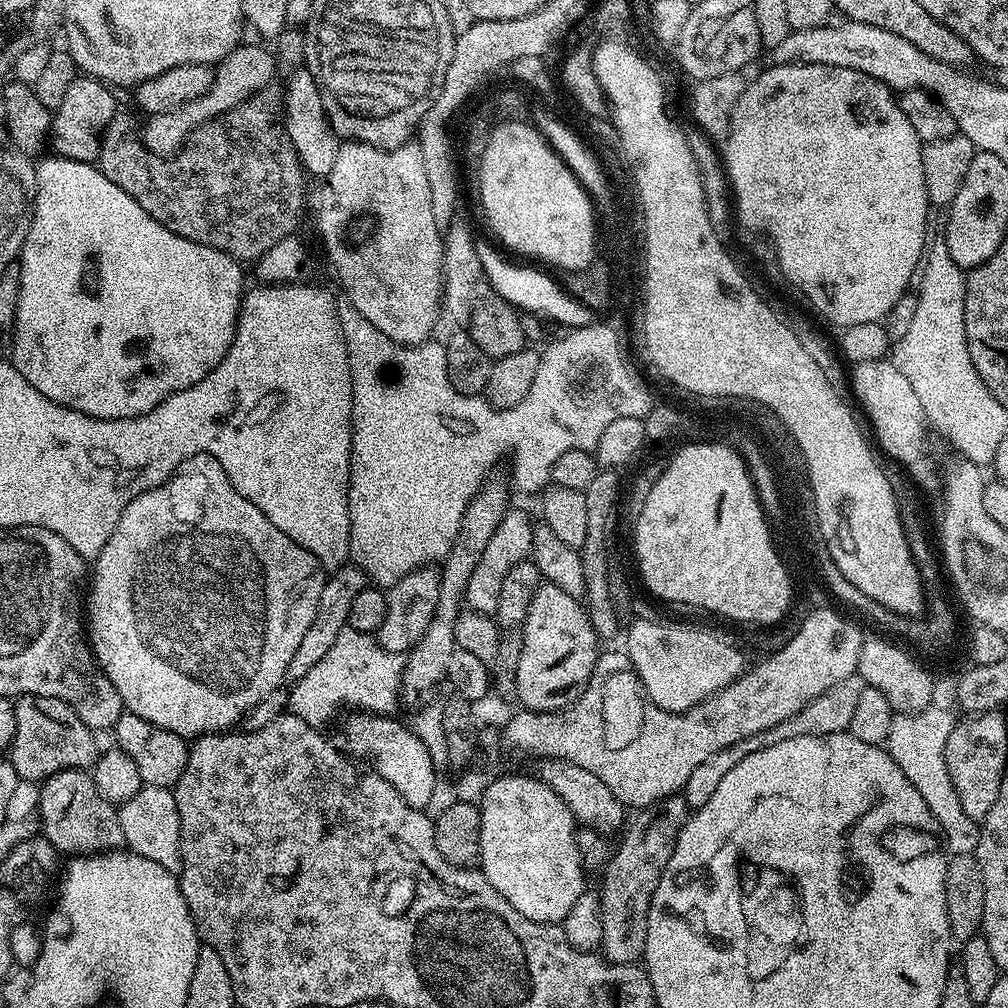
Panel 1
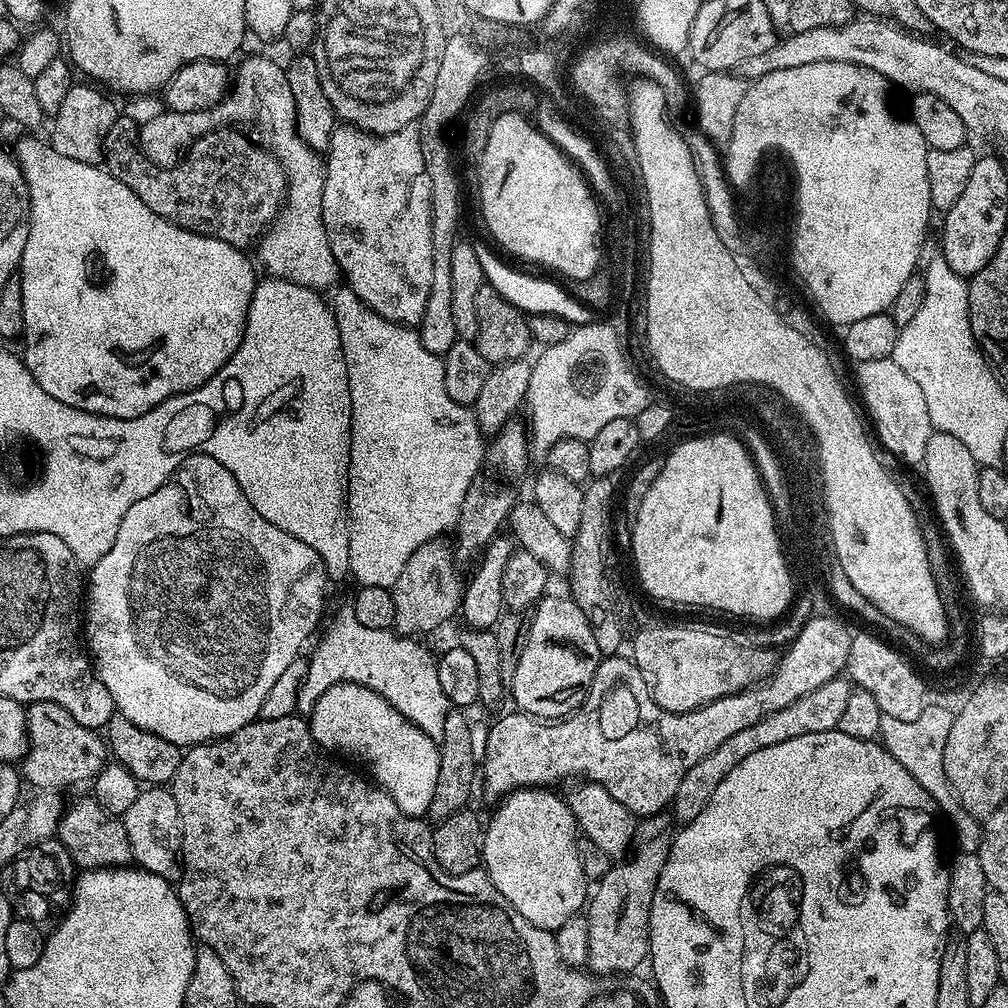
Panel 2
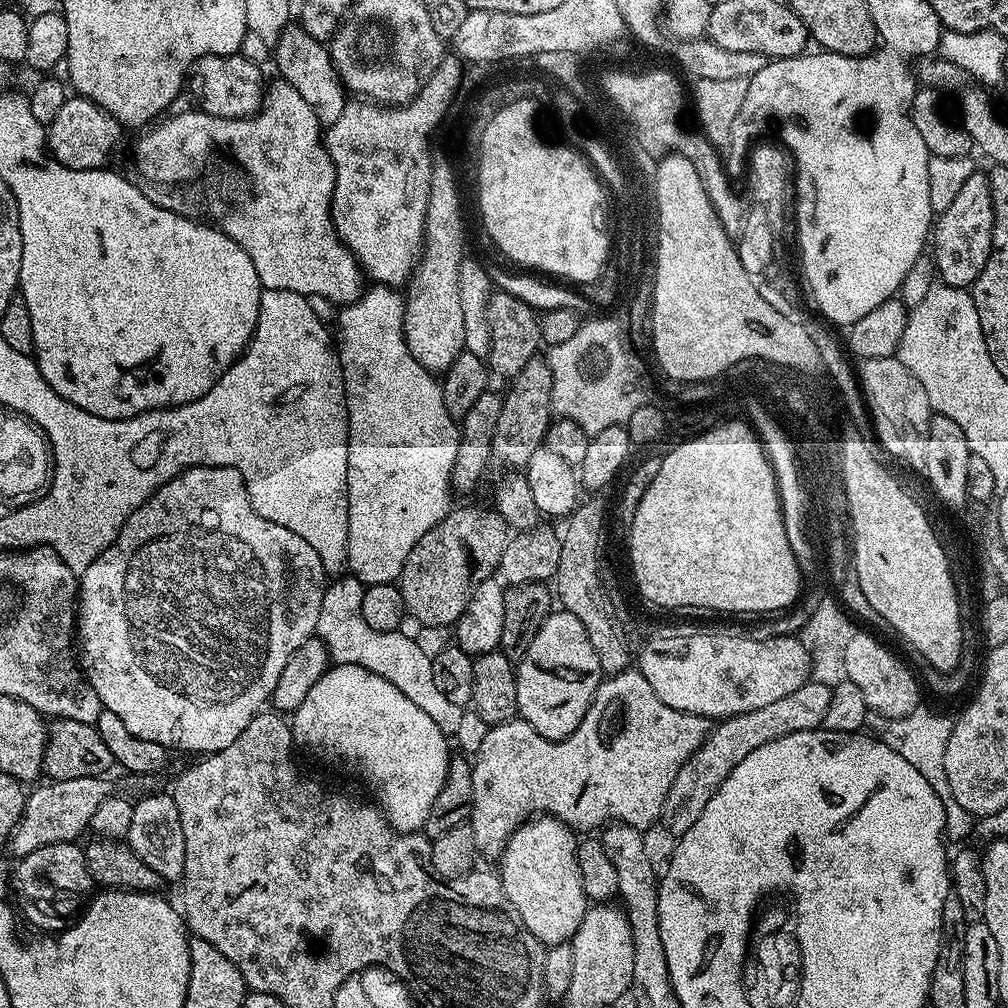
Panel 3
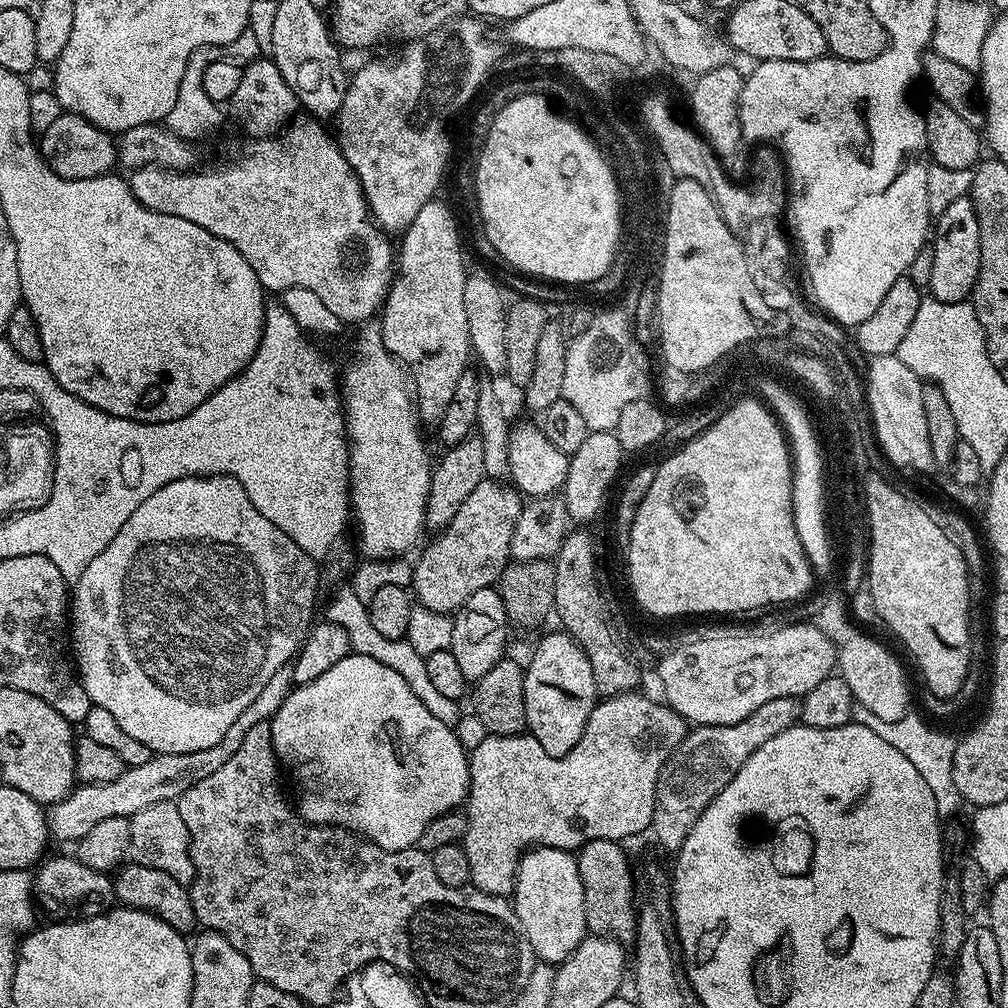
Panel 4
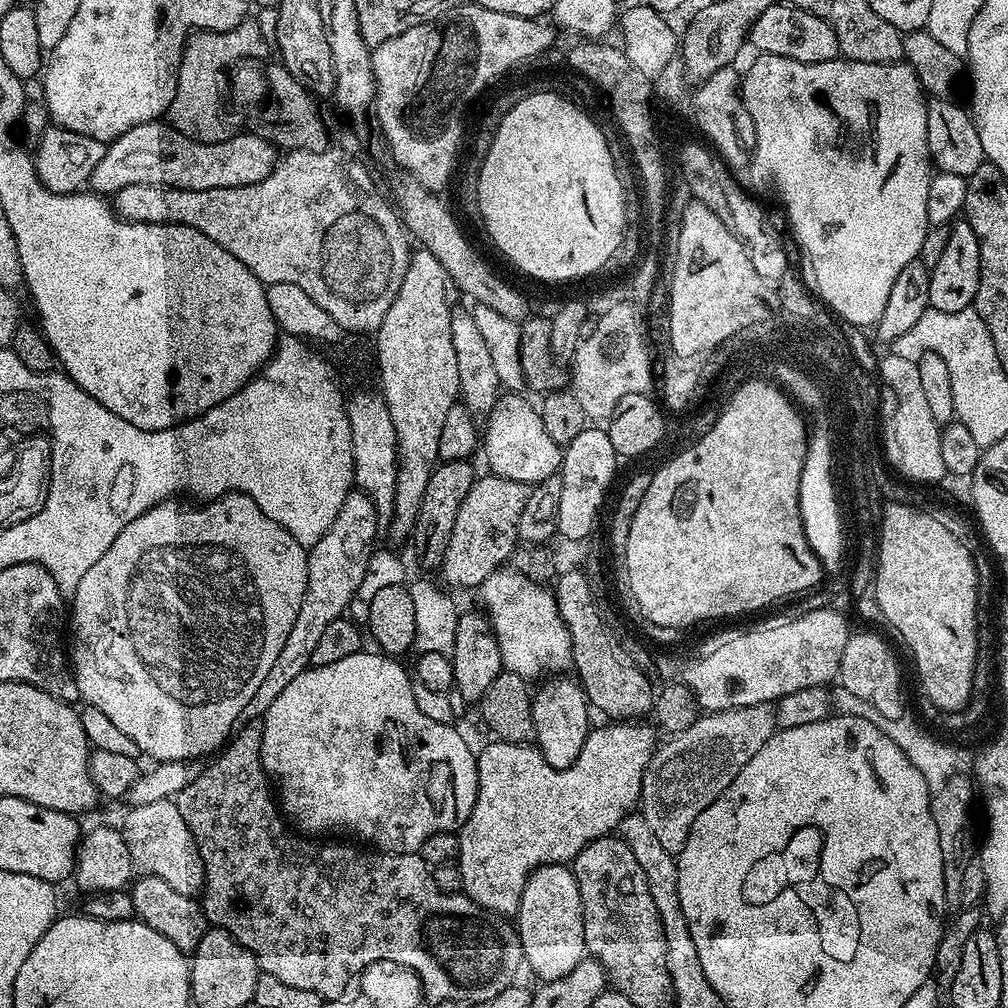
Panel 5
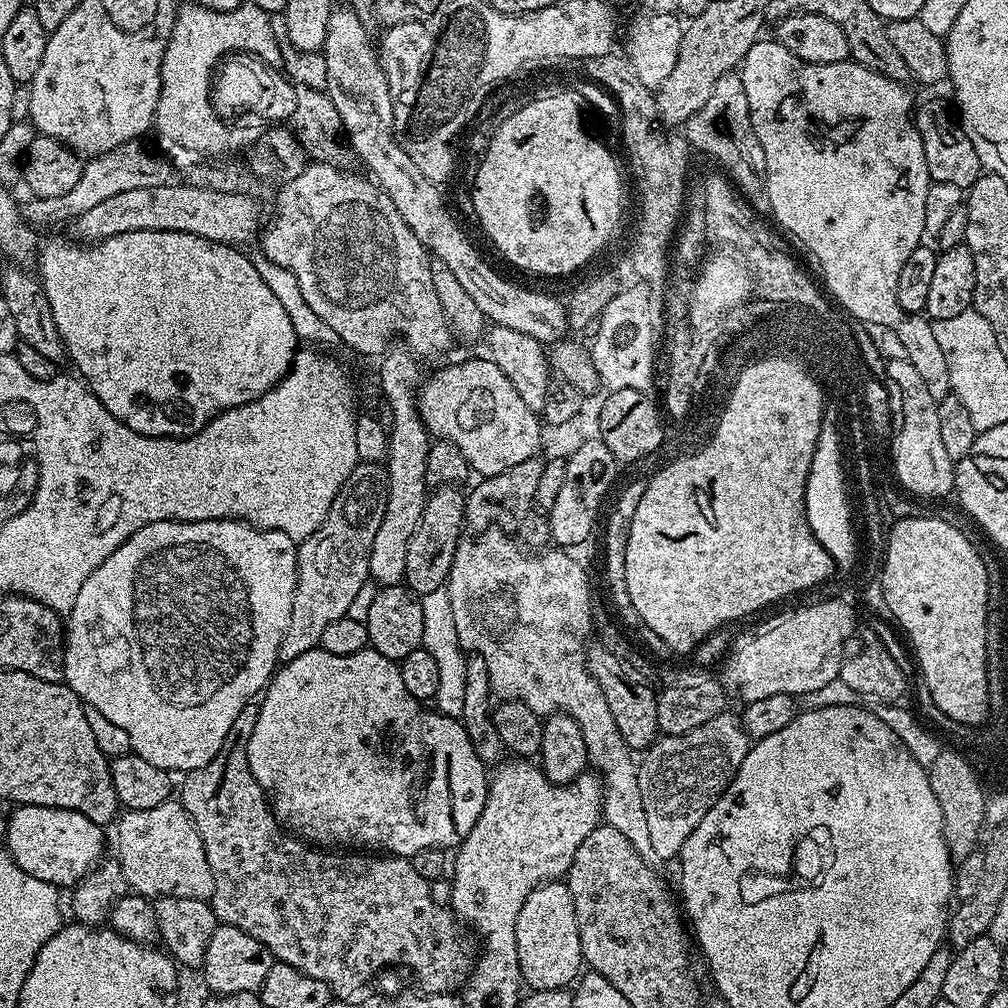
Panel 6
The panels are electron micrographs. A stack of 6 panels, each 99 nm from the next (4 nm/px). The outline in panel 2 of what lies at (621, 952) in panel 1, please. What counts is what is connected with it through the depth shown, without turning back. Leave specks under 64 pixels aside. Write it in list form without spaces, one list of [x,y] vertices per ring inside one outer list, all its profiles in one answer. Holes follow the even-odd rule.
[[[657,814],[643,817],[637,823],[636,833],[632,839],[634,847],[630,857],[623,862],[616,862],[609,867],[605,876],[595,881],[590,892],[590,899],[586,904],[586,919],[588,921],[588,933],[590,934],[590,946],[588,950],[587,967],[593,973],[610,976],[613,974],[632,974],[637,971],[640,963],[649,959],[648,954],[648,911],[654,902],[654,890],[658,878],[662,874],[662,866],[666,866],[666,858],[672,849],[672,837],[674,835],[674,820],[671,815]]]

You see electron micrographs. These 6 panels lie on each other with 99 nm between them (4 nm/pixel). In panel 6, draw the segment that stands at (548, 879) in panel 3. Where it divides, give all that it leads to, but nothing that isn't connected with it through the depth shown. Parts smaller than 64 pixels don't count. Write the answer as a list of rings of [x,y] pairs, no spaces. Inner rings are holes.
[[[567,883],[539,884],[530,898],[522,902],[522,910],[518,910],[516,941],[520,979],[531,991],[567,989],[581,975],[578,922],[574,918],[574,898],[570,898]]]

